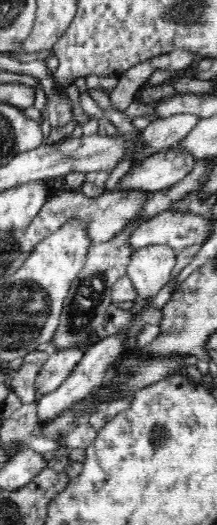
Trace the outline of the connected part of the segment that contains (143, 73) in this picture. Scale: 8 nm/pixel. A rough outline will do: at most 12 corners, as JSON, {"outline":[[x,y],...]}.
{"outline":[[151,60],[119,75],[110,92],[112,106],[124,112],[136,91],[158,70]]}

